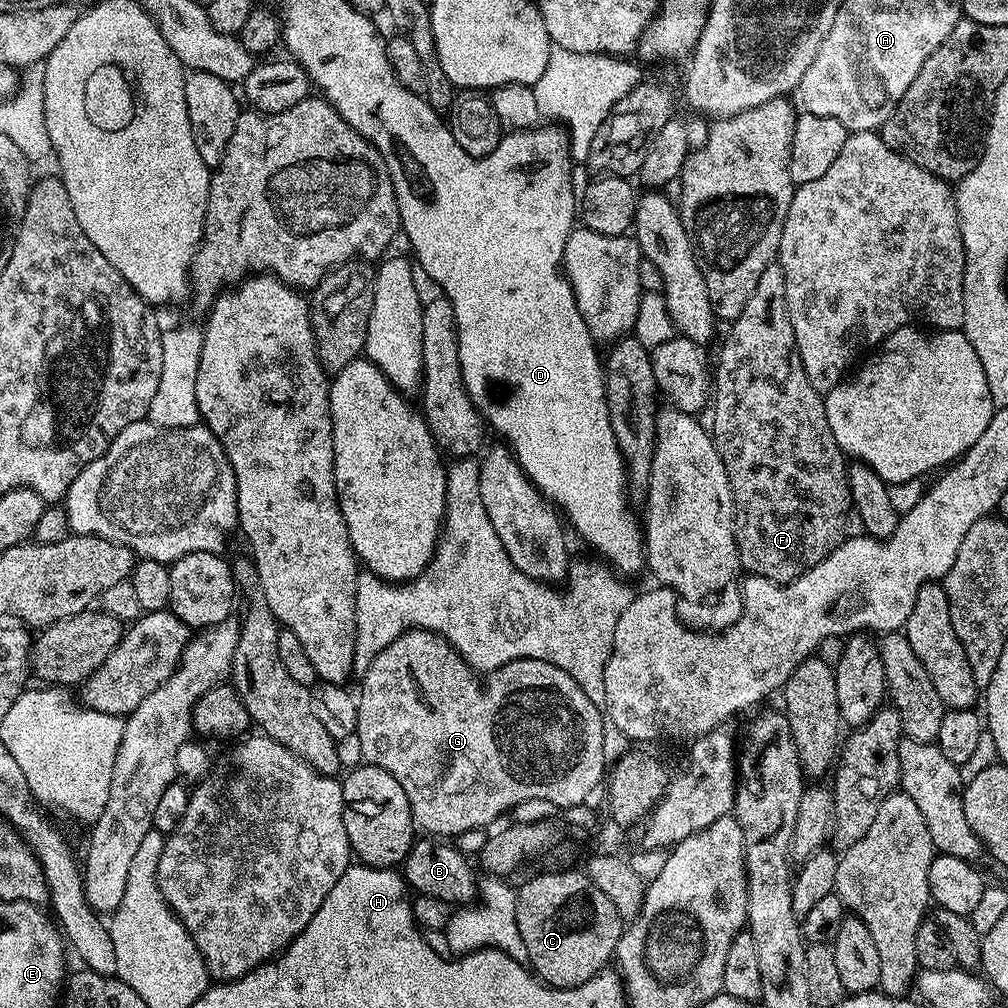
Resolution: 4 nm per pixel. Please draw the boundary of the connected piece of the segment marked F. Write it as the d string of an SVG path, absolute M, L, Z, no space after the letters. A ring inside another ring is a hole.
M773 262L766 266L766 270L762 270L762 275L758 277L758 282L754 285L754 291L751 292L750 298L746 302L746 306L742 310L742 314L738 314L736 320L731 321L727 325L728 337L724 340L724 345L720 348L720 357L715 357L714 360L714 399L711 401L710 408L712 412L712 424L710 423L710 431L712 434L712 441L718 450L718 454L722 458L722 462L726 466L726 474L730 482L730 490L732 491L732 507L736 518L736 549L740 555L740 566L745 573L753 576L761 576L767 580L772 580L776 584L788 584L792 580L796 580L803 572L808 572L814 566L818 566L818 562L822 562L822 558L826 558L837 546L844 543L846 533L844 531L848 528L848 516L850 520L850 513L852 512L852 499L850 498L850 490L848 489L848 464L844 451L838 446L838 442L834 442L834 434L830 434L830 422L826 418L826 406L824 405L824 396L814 390L814 386L810 386L810 378L806 378L806 370L800 361L800 355L796 349L796 339L794 338L794 326L790 326L790 318L788 317L788 307L786 306L786 278L782 274L779 263Z

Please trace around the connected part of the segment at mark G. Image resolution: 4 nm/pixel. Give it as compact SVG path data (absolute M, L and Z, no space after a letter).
M411 628L408 632L403 632L398 638L394 638L394 642L390 642L390 646L386 646L386 650L382 650L382 654L378 658L374 658L374 662L370 662L370 666L362 674L364 680L360 684L360 692L358 691L358 722L360 723L359 731L362 735L359 737L360 748L364 751L363 759L371 762L374 766L378 766L382 770L386 770L386 774L394 774L394 778L398 778L398 786L402 786L402 790L406 790L406 798L410 802L410 810L412 811L412 819L417 825L420 824L425 828L425 833L435 834L440 838L456 838L464 831L472 829L484 830L489 826L487 824L495 825L503 812L511 813L519 803L526 802L527 799L540 798L556 804L557 809L565 810L574 807L578 804L585 803L589 798L588 795L595 790L596 787L601 787L602 781L606 776L606 761L604 758L604 731L602 730L602 718L600 717L601 708L594 706L594 702L590 702L590 698L586 698L586 694L582 694L582 686L578 686L578 682L574 682L574 678L570 678L570 674L566 674L566 670L562 670L558 666L554 666L550 662L542 662L534 658L526 658L525 660L515 660L506 666L502 666L498 670L487 673L483 677L484 685L480 685L481 677L469 668L468 663L457 654L453 648L440 637L439 632L428 632L424 628Z

